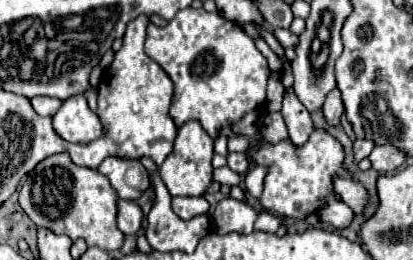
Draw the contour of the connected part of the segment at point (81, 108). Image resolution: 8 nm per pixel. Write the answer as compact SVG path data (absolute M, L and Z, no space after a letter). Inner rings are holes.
M81 94L63 102L53 116L53 128L63 140L77 144L91 144L101 136L101 120Z

